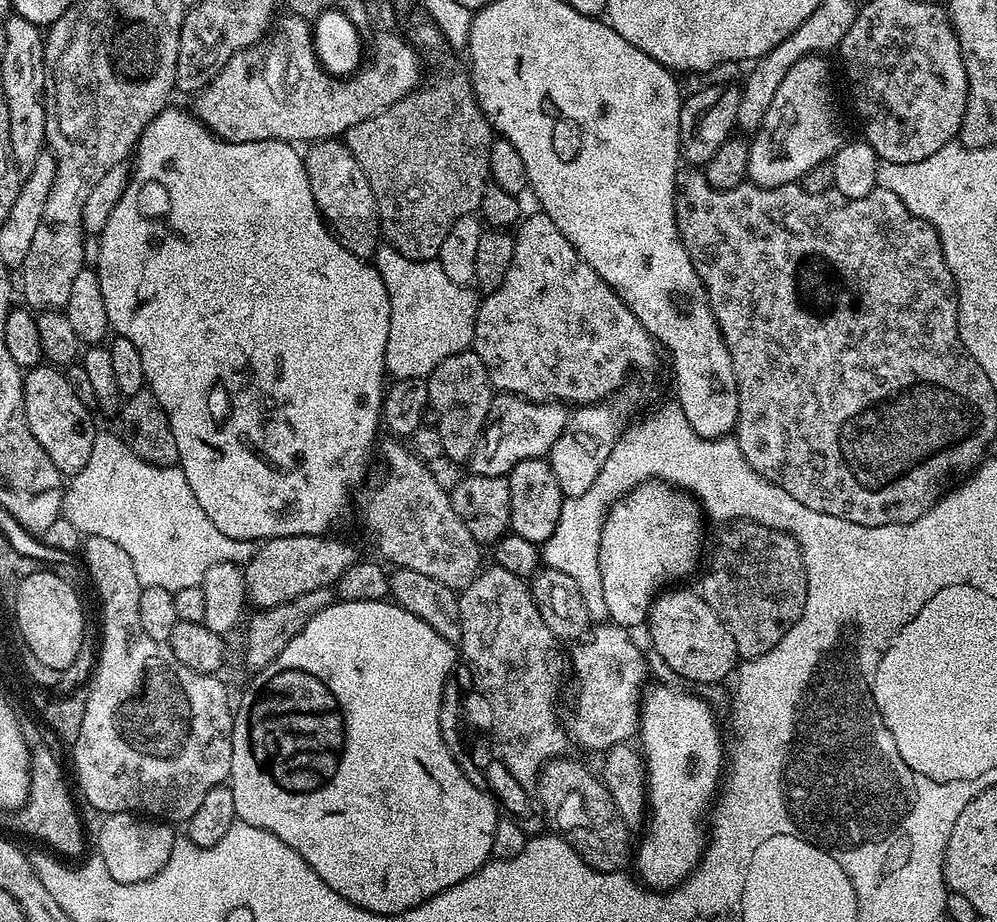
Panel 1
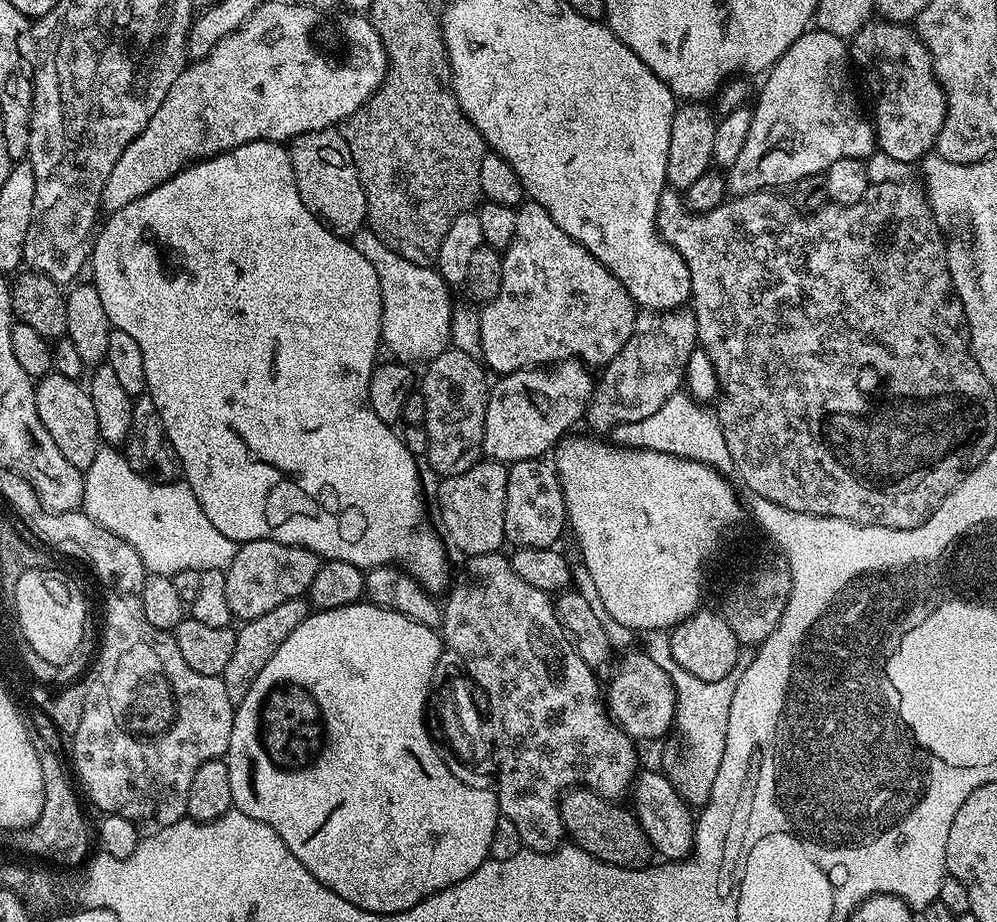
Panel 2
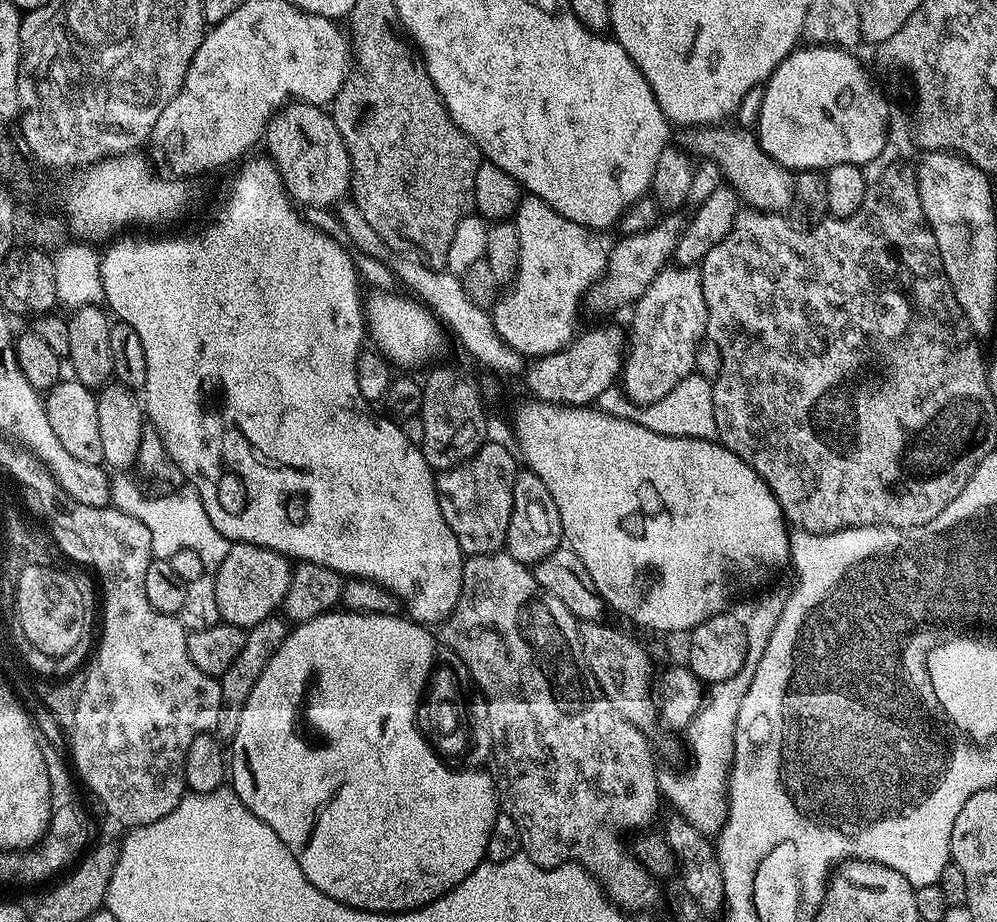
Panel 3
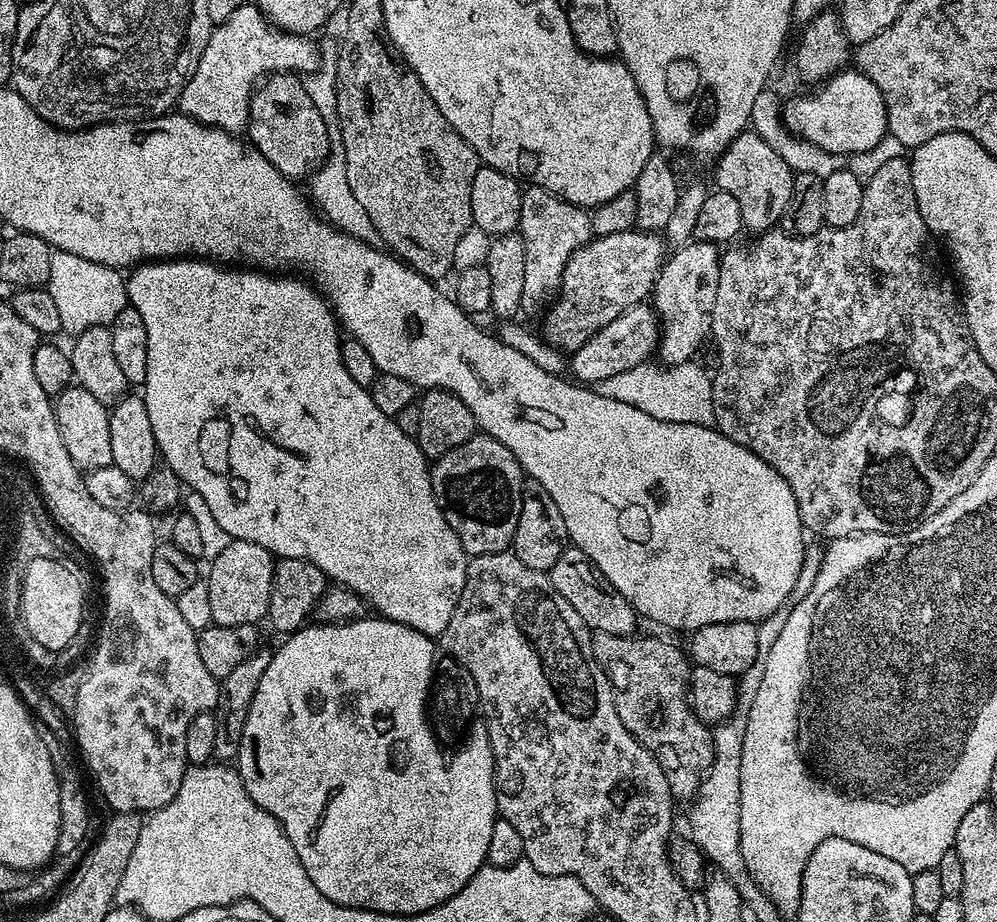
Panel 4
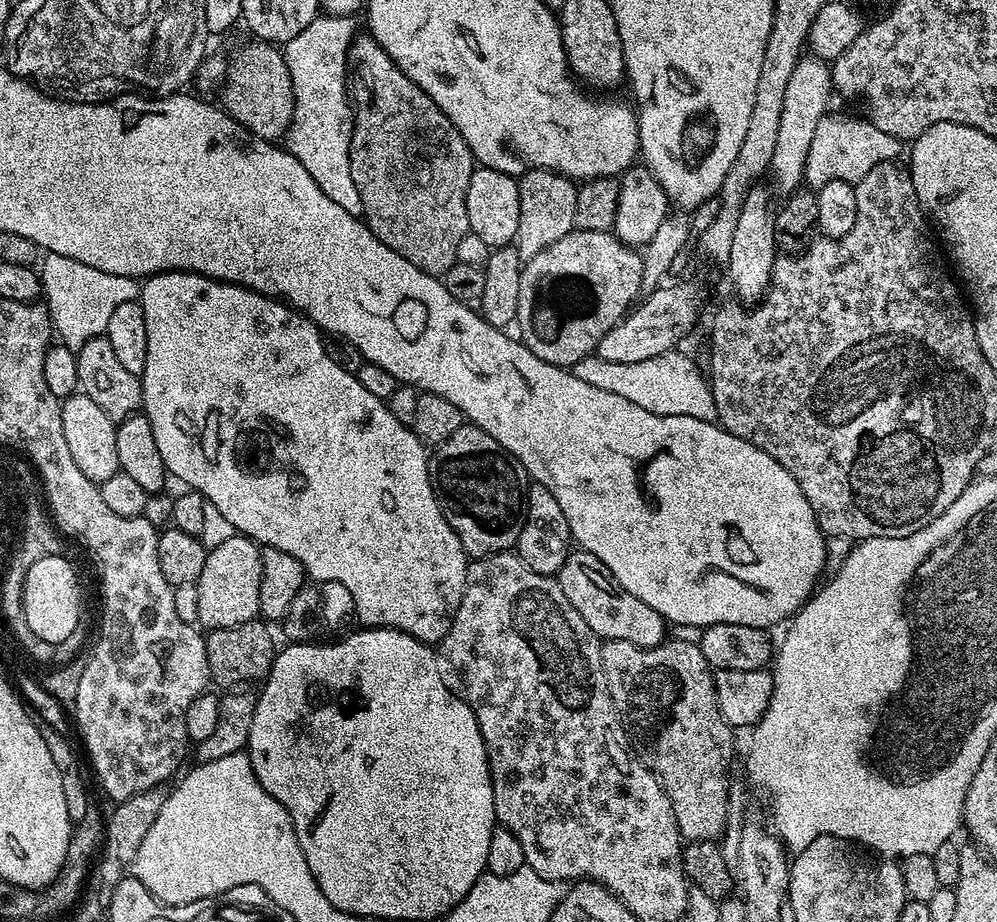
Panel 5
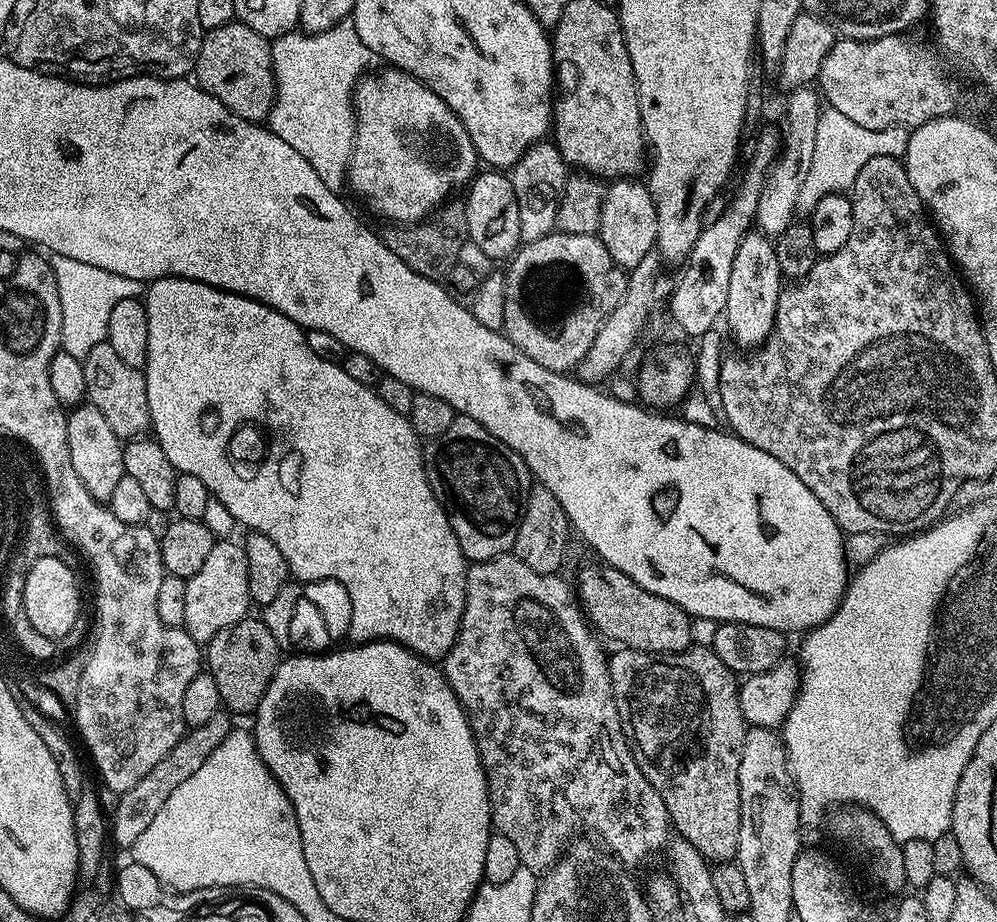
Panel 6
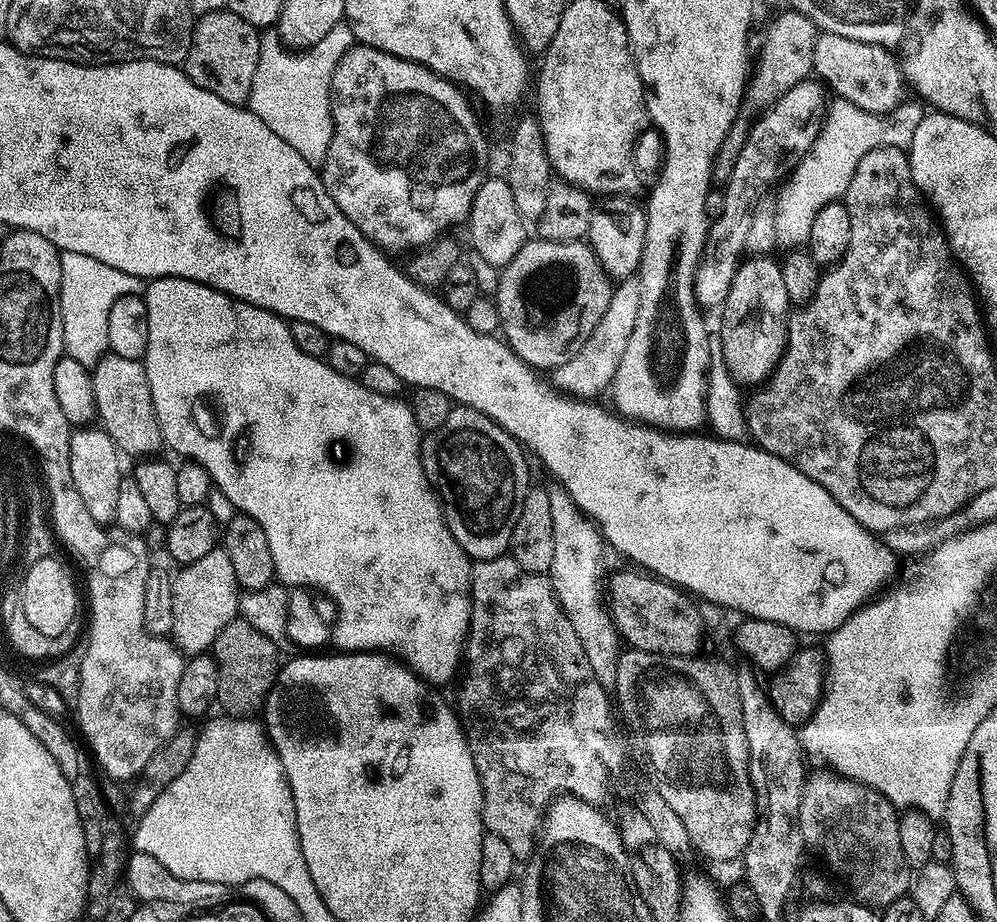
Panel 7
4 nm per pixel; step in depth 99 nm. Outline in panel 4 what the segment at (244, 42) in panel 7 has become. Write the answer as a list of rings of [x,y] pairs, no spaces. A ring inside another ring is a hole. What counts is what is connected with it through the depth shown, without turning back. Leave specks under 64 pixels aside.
[[[274,72],[263,84],[268,92],[253,91],[252,101],[248,103],[247,139],[250,144],[252,139],[251,147],[261,152],[284,176],[307,177],[317,167],[316,156],[323,157],[329,151],[329,121],[318,114],[314,102],[310,102],[310,94],[304,89],[304,80],[297,73]]]

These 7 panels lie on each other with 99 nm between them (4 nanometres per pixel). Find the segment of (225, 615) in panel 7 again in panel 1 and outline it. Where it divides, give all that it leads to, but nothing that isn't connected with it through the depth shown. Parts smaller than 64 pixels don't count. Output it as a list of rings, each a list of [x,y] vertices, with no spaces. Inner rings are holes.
[[[298,534],[273,536],[271,540],[263,541],[243,565],[248,600],[256,603],[257,609],[269,608],[290,602],[290,598],[298,598],[298,594],[307,594],[310,590],[332,588],[336,580],[358,562],[358,555],[354,545],[328,539],[327,535]]]

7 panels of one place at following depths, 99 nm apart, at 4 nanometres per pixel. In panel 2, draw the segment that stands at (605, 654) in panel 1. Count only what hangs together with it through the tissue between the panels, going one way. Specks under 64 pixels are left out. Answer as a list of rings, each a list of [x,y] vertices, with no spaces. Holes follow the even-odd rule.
[[[643,650],[628,652],[620,661],[618,660],[615,661],[616,669],[613,670],[608,684],[606,680],[606,703],[609,716],[627,736],[632,737],[633,741],[656,740],[659,736],[666,735],[668,728],[670,732],[676,719],[675,690],[666,671],[656,666],[653,659],[649,658]]]

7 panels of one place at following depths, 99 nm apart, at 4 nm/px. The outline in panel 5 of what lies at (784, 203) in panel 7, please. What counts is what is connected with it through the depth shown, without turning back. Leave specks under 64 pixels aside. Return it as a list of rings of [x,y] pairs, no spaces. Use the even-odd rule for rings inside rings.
[[[825,114],[822,122],[818,122],[818,130],[814,130],[814,139],[810,142],[810,154],[804,167],[804,180],[807,187],[818,190],[826,186],[826,182],[845,180],[855,184],[874,166],[887,160],[895,161],[902,148],[901,141],[895,136],[878,130],[871,122],[862,120],[847,120],[844,116]]]

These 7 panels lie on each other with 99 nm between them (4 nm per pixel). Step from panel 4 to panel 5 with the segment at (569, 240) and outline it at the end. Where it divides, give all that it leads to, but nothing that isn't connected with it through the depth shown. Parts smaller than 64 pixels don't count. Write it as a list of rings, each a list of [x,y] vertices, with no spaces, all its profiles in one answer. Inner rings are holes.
[[[529,168],[518,180],[520,186],[520,217],[515,248],[521,257],[537,256],[554,242],[576,228],[577,185],[568,177],[550,168]]]

